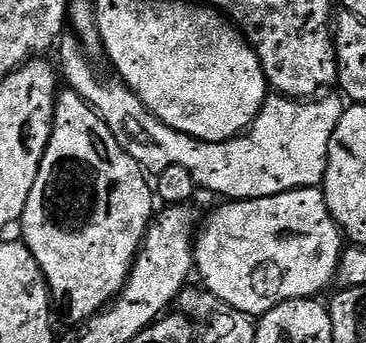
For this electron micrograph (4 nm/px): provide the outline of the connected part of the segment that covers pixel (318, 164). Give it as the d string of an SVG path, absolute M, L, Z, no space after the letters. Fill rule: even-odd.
M74 34L62 36L57 45L58 51L61 61L59 71L66 86L93 106L115 135L116 142L148 174L159 174L167 167L185 167L199 187L205 188L206 185L211 192L218 193L221 199L229 201L250 201L292 189L311 189L324 182L331 135L347 108L340 96L325 95L320 99L266 96L259 115L246 132L232 141L213 144L167 127L124 82L115 79L107 83L99 81L91 65L93 63ZM205 153L211 153L212 158L203 160Z

